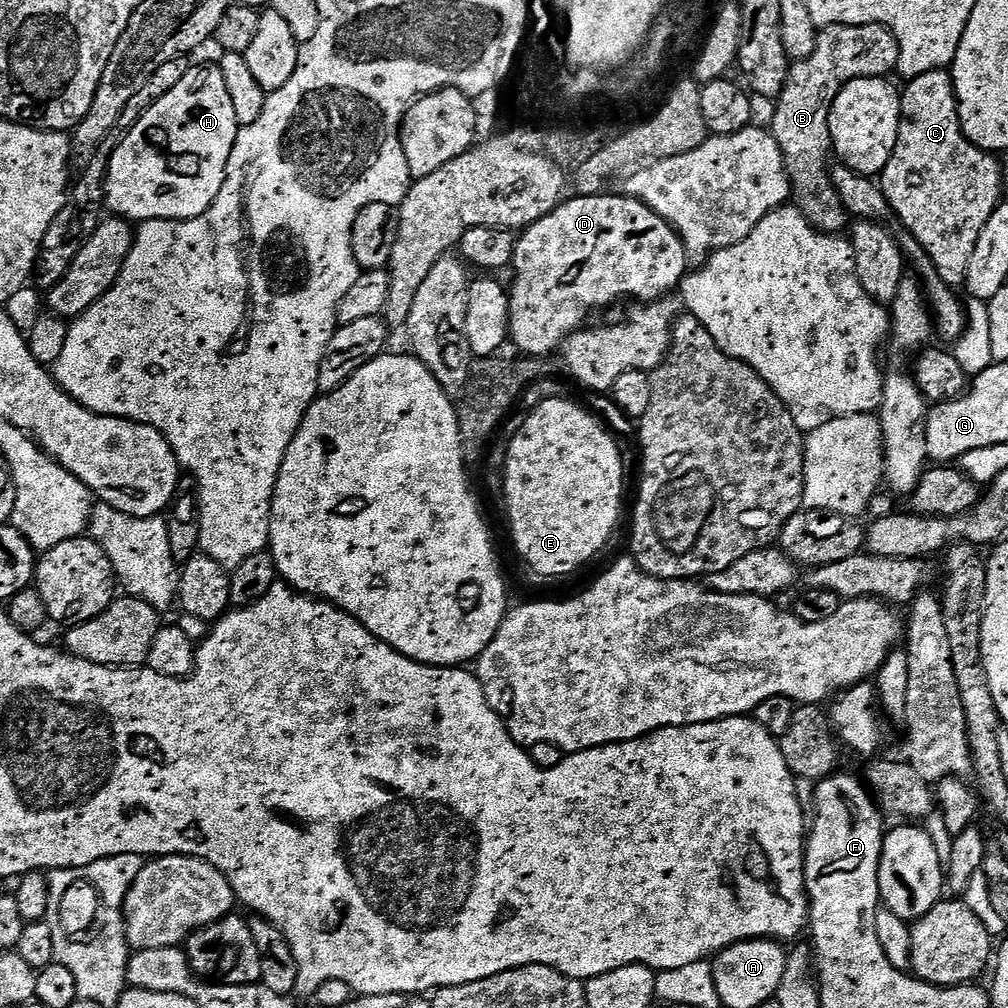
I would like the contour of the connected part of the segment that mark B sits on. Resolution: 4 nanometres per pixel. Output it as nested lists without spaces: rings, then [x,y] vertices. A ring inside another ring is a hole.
[[[882,25],[821,27],[816,33],[814,50],[806,59],[795,61],[789,67],[784,88],[774,100],[776,113],[770,131],[780,147],[788,182],[792,185],[791,203],[821,234],[843,233],[850,224],[850,215],[832,184],[828,164],[828,155],[831,157],[834,152],[828,133],[828,115],[834,98],[859,76],[887,77],[887,72],[895,69],[898,58],[896,40]]]

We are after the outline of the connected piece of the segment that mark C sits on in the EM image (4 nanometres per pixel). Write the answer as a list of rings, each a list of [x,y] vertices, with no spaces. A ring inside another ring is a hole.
[[[939,70],[924,73],[921,76],[909,79],[900,92],[900,129],[898,130],[898,142],[894,146],[894,150],[890,154],[890,162],[886,162],[883,172],[878,176],[878,188],[883,193],[883,197],[887,201],[889,209],[896,214],[897,218],[901,220],[902,228],[909,231],[910,234],[918,240],[922,246],[922,250],[926,252],[933,263],[936,265],[936,270],[941,276],[942,282],[951,286],[960,286],[965,283],[965,276],[967,274],[968,256],[972,252],[973,244],[976,241],[979,229],[975,226],[983,226],[990,218],[993,211],[995,211],[998,204],[1001,203],[1002,196],[1000,196],[1000,164],[995,155],[990,152],[984,151],[976,144],[971,144],[963,132],[960,131],[960,116],[956,113],[956,91],[952,85],[952,73],[948,70]],[[954,225],[964,226],[964,236],[968,236],[968,239],[955,242],[955,244],[948,244],[948,231],[951,230]]]

